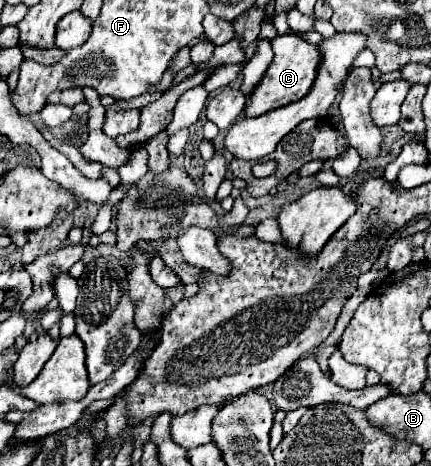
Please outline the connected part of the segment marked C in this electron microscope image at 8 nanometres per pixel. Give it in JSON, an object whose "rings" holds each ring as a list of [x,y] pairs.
{"rings":[[[283,34],[271,40],[271,48],[275,52],[273,62],[269,64],[267,72],[259,80],[259,84],[253,88],[253,92],[247,98],[247,106],[243,110],[245,116],[261,116],[273,108],[285,106],[289,102],[295,102],[307,94],[311,88],[311,82],[315,80],[315,70],[319,66],[319,50],[313,44],[307,44],[297,34]]]}

